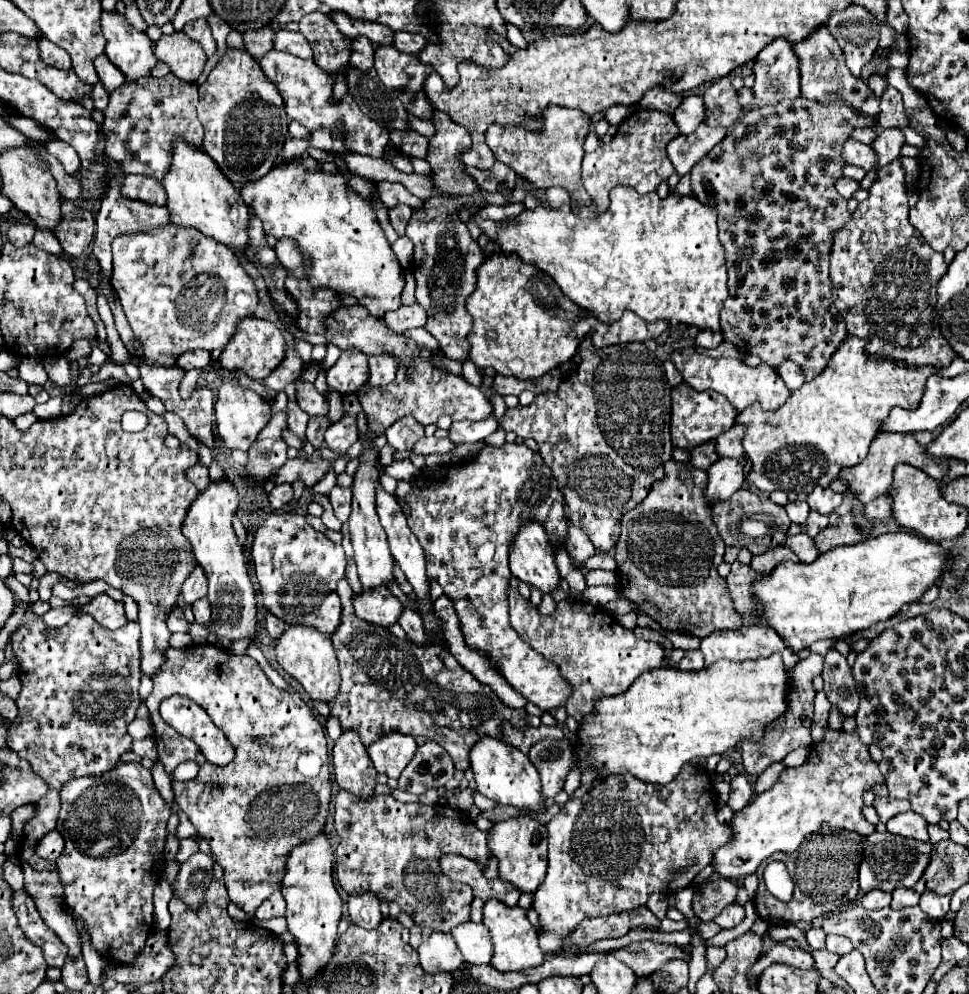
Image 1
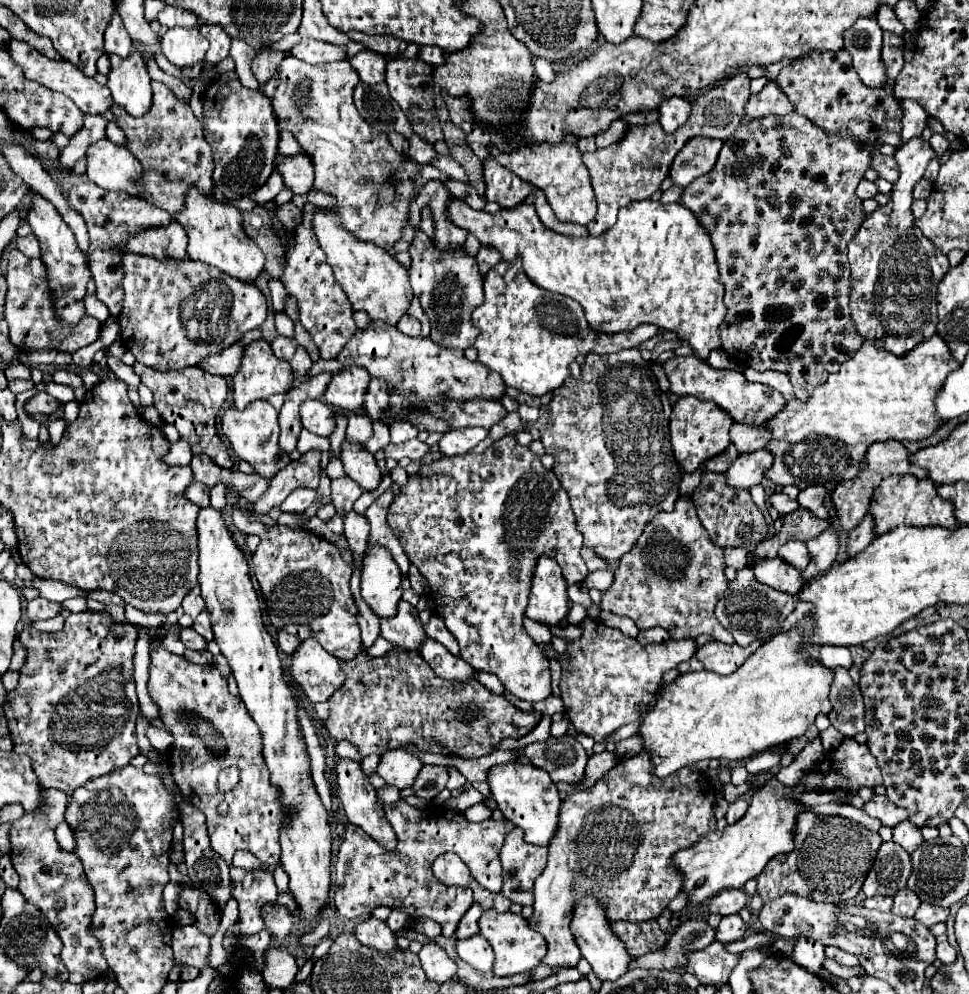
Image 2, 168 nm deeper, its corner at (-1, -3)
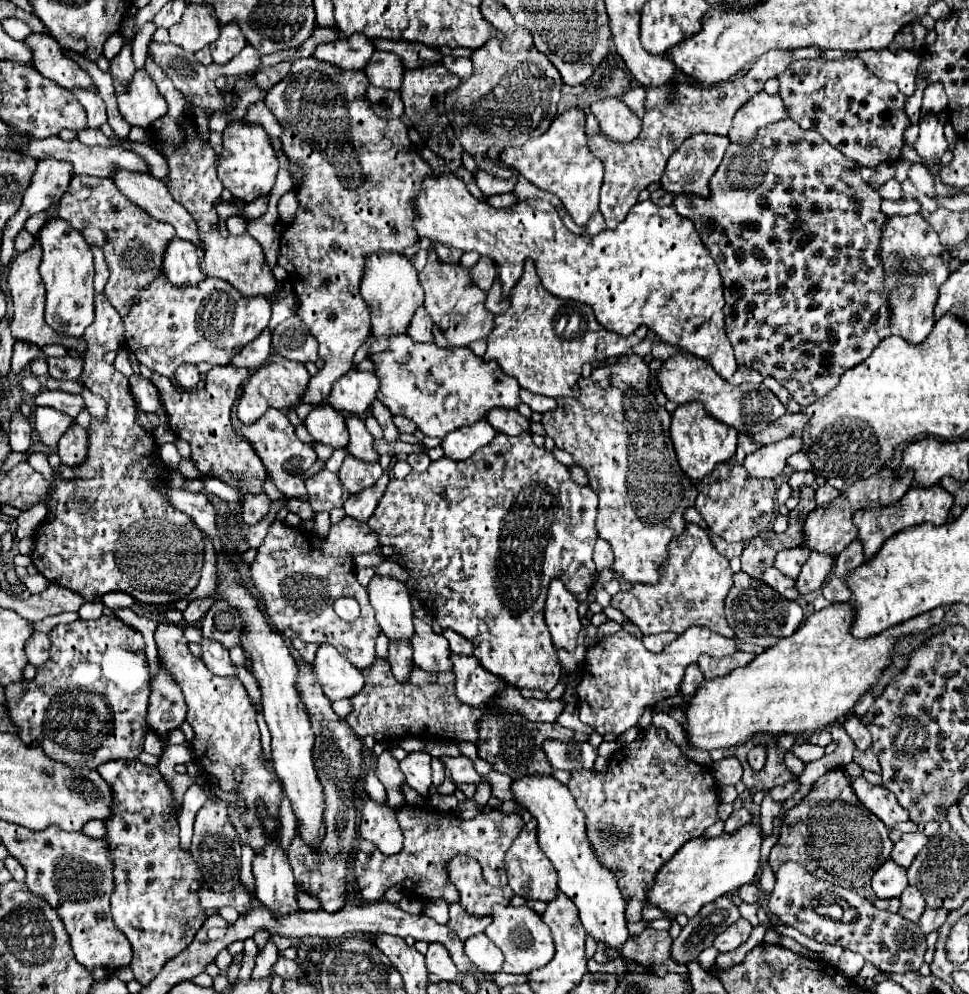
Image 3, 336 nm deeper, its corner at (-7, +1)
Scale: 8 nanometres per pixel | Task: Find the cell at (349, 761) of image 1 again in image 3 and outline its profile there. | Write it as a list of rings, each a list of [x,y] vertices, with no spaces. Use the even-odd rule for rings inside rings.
[[[366,791],[360,793],[362,809],[360,809],[360,837],[378,845],[378,849],[386,855],[400,853],[404,835],[396,821],[396,811],[386,803],[376,803],[370,799]]]

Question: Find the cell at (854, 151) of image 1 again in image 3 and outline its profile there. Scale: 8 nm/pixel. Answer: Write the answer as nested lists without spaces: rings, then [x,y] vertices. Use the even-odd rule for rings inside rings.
[[[914,163],[914,165],[910,167],[910,171],[908,171],[908,179],[910,179],[912,185],[914,185],[918,191],[922,191],[924,195],[928,195],[928,197],[934,195],[934,183],[932,183],[930,171],[928,171],[924,165]]]

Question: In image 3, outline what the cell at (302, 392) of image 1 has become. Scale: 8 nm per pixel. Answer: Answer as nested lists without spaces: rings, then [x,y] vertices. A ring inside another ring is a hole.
[[[322,403],[314,407],[306,417],[306,429],[318,443],[328,443],[330,447],[346,447],[348,441],[348,429],[346,429],[346,417],[332,409],[330,405]]]

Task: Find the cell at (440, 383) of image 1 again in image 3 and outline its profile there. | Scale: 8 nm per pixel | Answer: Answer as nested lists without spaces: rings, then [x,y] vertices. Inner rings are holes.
[[[490,409],[490,413],[486,413],[486,421],[498,433],[506,435],[518,435],[528,431],[528,419],[522,417],[516,409]]]

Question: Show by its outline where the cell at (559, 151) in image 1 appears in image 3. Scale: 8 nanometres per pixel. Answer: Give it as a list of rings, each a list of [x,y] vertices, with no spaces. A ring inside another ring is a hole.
[[[568,109],[552,121],[550,129],[544,135],[530,139],[520,147],[508,147],[500,153],[500,161],[504,165],[514,167],[536,187],[560,197],[564,209],[576,225],[586,225],[586,221],[598,211],[598,197],[604,173],[602,163],[588,149],[584,123],[586,115],[582,109]]]

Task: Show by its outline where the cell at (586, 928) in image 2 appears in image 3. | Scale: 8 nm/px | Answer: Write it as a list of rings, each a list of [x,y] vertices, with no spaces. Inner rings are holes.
[[[536,773],[512,781],[510,789],[514,801],[538,821],[538,843],[558,871],[560,891],[566,893],[578,907],[586,935],[590,935],[598,943],[604,943],[606,949],[616,949],[618,953],[622,953],[622,947],[628,939],[624,899],[614,881],[614,875],[594,857],[594,851],[586,841],[584,813],[576,807],[576,801],[570,795],[568,787],[562,785],[554,775]]]

